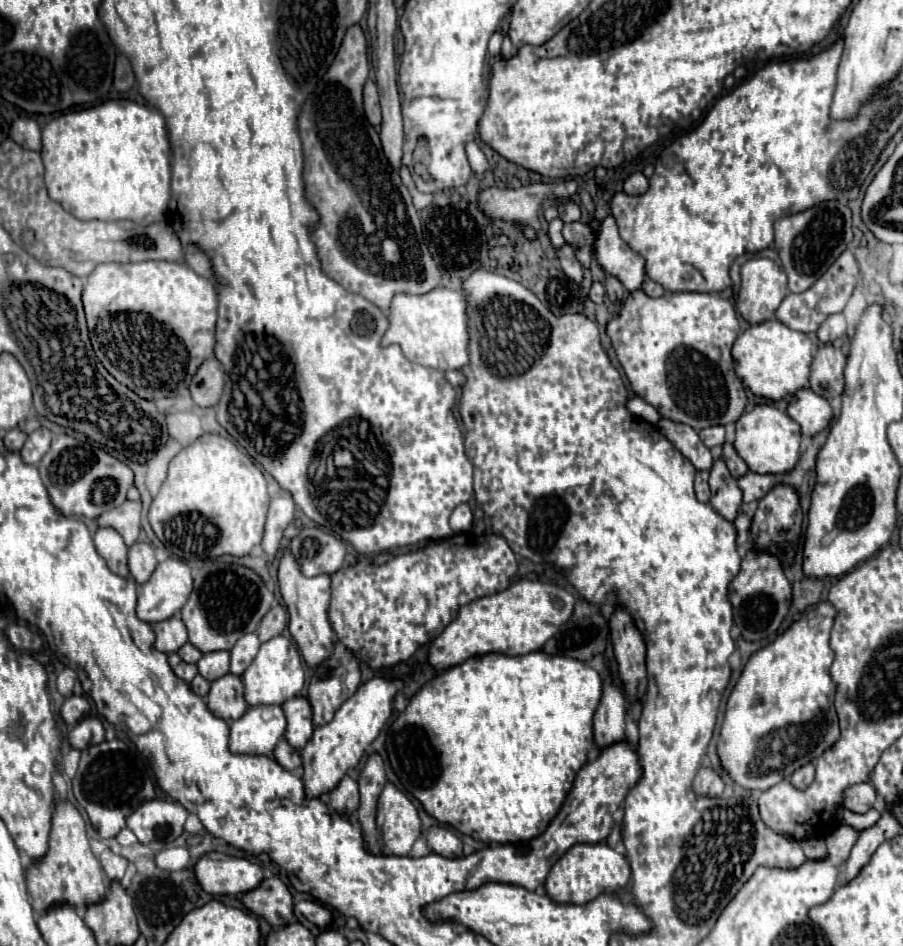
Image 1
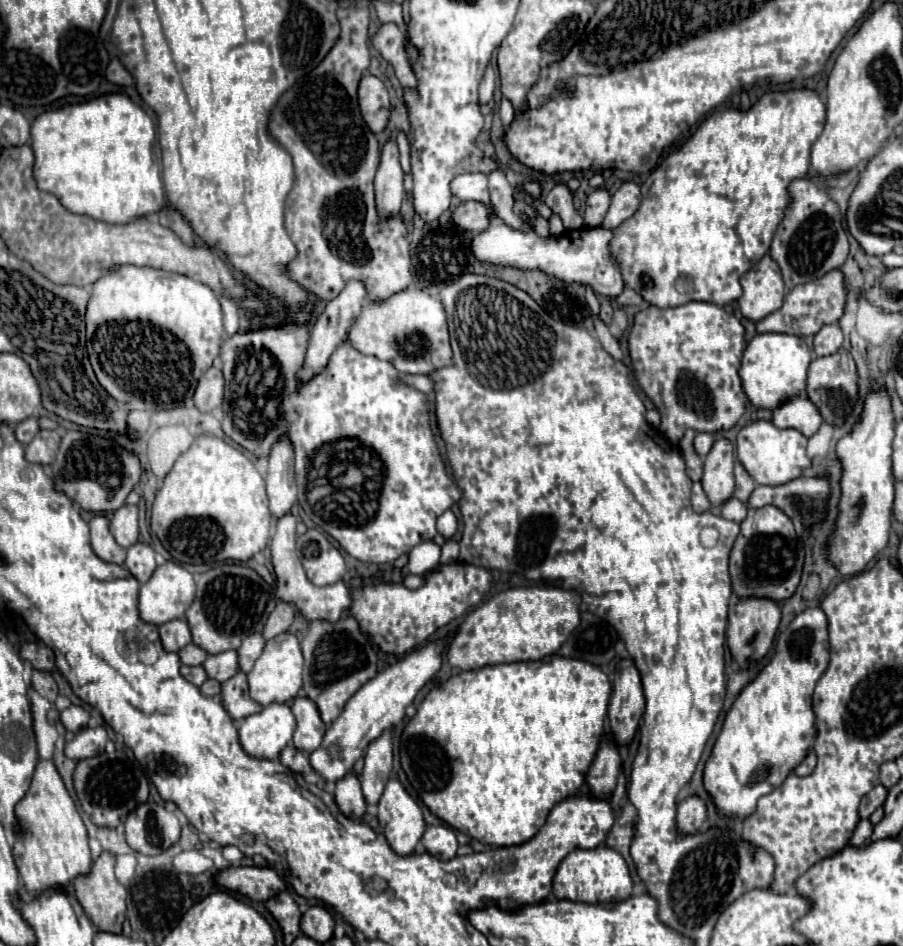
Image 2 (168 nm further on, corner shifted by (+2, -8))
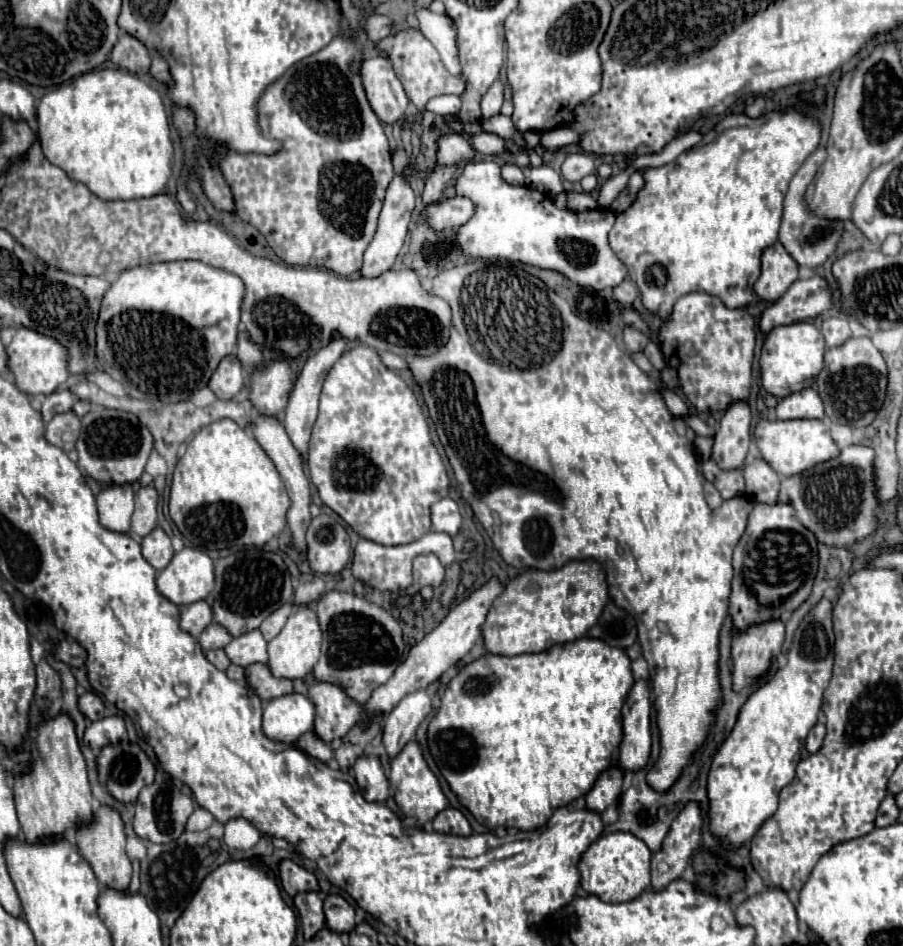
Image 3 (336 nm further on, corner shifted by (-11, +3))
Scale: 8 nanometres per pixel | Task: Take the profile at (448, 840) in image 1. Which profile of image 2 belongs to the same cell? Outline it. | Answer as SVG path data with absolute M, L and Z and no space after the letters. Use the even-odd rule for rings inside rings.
M428 826L428 830L422 836L422 844L432 856L440 860L456 858L458 840L448 826Z

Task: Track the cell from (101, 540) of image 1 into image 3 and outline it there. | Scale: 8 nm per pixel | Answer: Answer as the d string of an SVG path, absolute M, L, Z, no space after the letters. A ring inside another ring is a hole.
M129 483L125 485L103 485L99 491L97 499L97 509L99 509L99 519L101 525L119 531L119 533L129 533L129 519L133 513L133 487Z

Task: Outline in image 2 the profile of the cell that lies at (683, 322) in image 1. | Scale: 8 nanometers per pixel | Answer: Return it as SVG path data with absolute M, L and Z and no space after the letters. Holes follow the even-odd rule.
M686 302L682 306L664 310L656 306L646 308L648 310L640 310L634 316L634 326L628 332L628 356L638 386L660 412L660 432L672 444L678 444L688 428L696 432L730 430L744 414L746 404L746 394L738 376L740 358L744 352L744 326L734 314L708 302Z

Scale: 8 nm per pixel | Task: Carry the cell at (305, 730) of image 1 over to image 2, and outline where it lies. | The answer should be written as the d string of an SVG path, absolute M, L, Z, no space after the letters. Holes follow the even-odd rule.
M296 698L292 704L292 714L296 716L294 746L304 752L314 752L320 746L322 736L326 732L316 704L308 698Z

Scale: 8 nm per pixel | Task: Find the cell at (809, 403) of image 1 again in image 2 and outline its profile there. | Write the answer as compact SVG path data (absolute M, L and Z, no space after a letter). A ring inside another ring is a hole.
M794 396L782 406L774 408L772 422L776 428L796 428L798 432L804 432L806 438L810 438L820 428L822 416L806 396Z

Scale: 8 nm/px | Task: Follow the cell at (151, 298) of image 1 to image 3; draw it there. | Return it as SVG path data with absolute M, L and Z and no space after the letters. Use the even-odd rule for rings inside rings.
M201 261L151 263L127 269L103 297L97 319L97 359L133 399L179 403L205 387L219 361L235 353L243 295L245 287L237 275Z

